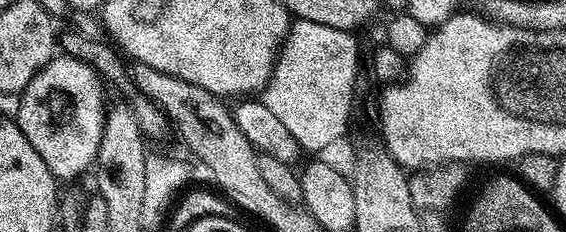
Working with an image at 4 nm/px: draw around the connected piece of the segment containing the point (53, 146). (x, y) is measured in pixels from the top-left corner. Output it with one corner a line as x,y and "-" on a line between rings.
56,56
22,89
16,121
20,132
28,136
28,144
40,152
40,160
48,164
48,172
56,180
74,178
95,165
102,135
103,81
93,66
75,58

